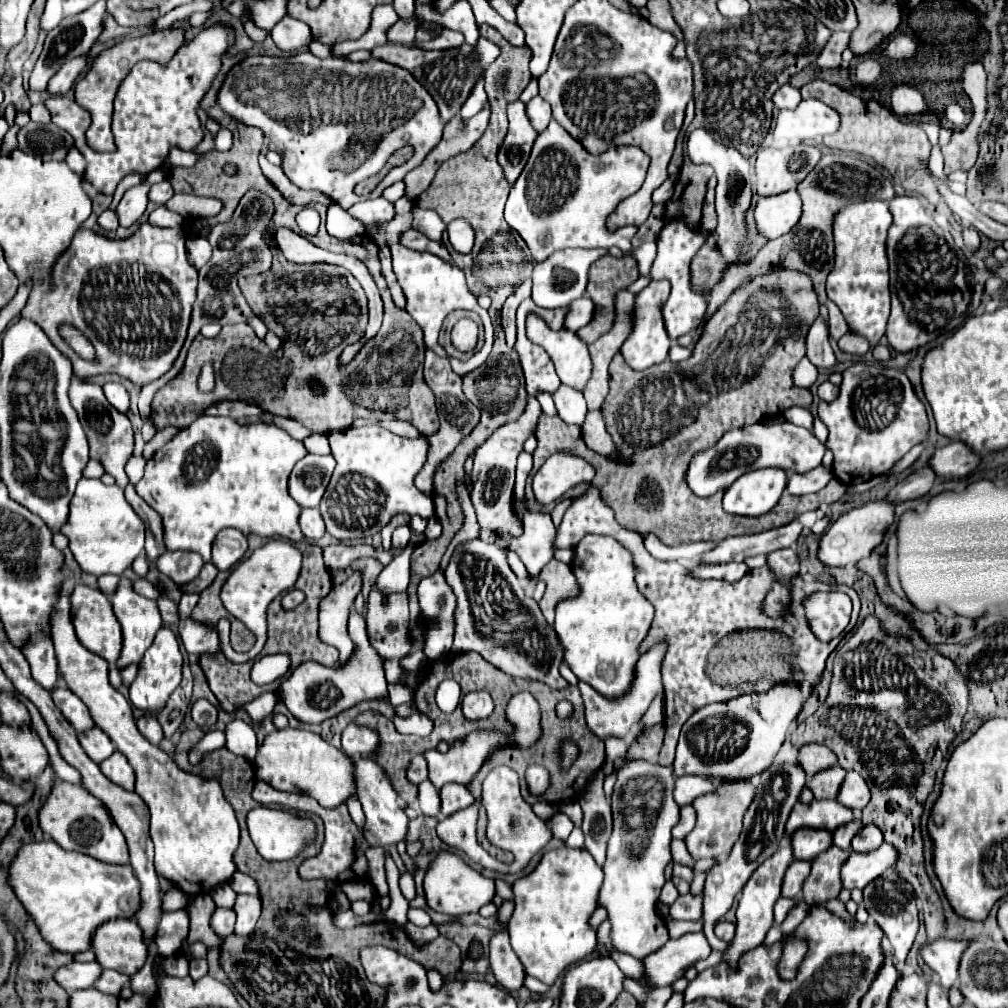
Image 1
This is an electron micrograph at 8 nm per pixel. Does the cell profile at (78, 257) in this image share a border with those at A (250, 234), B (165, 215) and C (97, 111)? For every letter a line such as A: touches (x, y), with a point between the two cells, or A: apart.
A: touches (190, 316)
B: touches (164, 226)
C: apart

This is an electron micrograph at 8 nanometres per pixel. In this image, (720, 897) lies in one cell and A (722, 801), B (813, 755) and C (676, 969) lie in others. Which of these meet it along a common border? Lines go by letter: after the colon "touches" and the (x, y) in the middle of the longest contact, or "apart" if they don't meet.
A: touches (742, 823)
B: touches (801, 766)
C: touches (707, 940)

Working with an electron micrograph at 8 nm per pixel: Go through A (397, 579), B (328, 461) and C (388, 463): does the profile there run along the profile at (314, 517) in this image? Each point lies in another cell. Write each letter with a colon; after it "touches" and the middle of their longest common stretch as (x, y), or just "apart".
A: apart
B: touches (309, 507)
C: touches (322, 519)

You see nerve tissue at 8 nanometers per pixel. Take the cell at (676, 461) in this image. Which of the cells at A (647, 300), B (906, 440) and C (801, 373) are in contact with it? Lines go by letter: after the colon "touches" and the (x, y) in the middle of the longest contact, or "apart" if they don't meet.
A: touches (640, 369)
B: touches (840, 479)
C: touches (792, 380)

